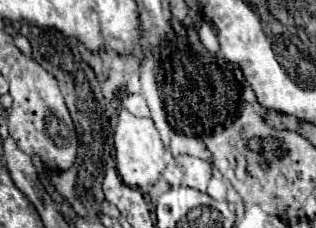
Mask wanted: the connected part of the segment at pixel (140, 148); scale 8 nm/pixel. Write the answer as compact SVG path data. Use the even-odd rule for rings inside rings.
M122 108L114 132L114 146L116 146L116 170L122 182L126 182L126 186L148 188L158 180L160 172L164 170L164 146L152 118L136 118Z

